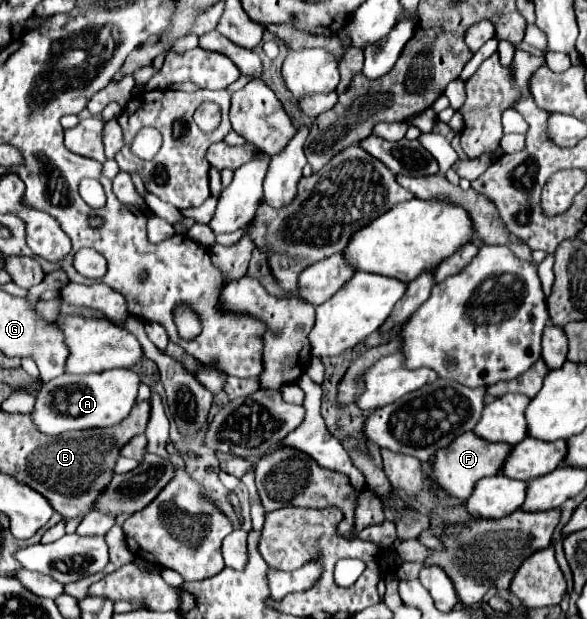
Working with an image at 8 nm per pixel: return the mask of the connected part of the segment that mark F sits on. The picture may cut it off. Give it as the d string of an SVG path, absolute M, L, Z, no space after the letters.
M468 431L466 435L460 435L454 443L450 443L450 447L436 451L436 455L432 457L432 481L436 481L442 489L450 491L450 495L458 499L468 499L482 477L490 477L502 471L502 465L510 451L512 445L508 443L492 443L478 437L474 431Z

